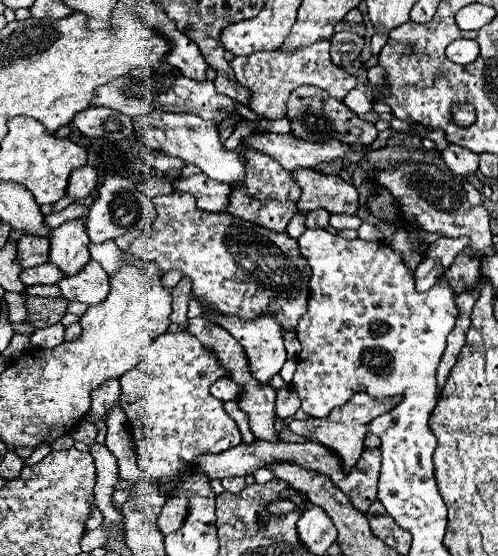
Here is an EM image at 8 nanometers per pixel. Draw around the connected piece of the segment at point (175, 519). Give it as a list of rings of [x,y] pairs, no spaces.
[[[167,498],[163,510],[159,512],[157,524],[163,536],[175,532],[179,528],[179,524],[183,522],[183,516],[187,512],[187,500],[175,500],[175,498]]]

